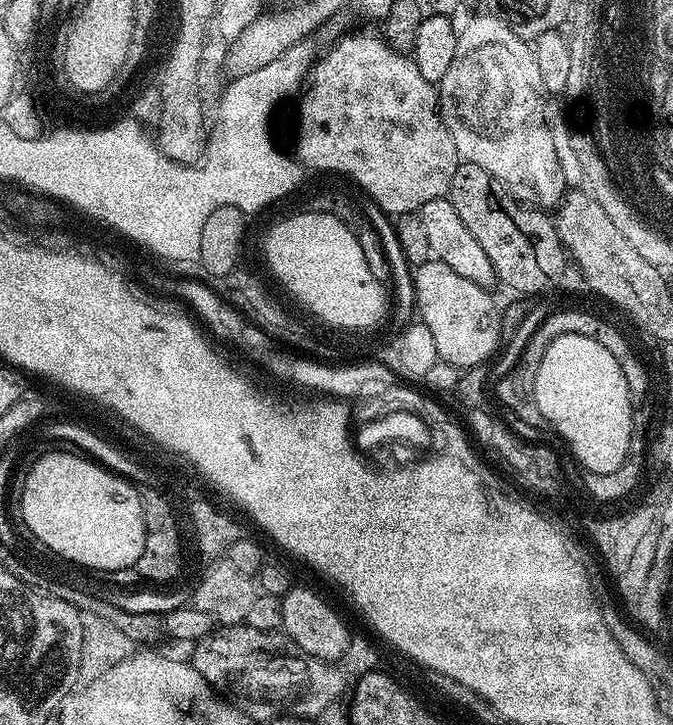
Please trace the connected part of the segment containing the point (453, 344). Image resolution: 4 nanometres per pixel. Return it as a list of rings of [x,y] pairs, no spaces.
[[[427,260],[421,268],[415,269],[415,307],[420,308],[419,319],[434,334],[434,346],[438,346],[441,360],[465,370],[484,366],[495,357],[501,347],[496,341],[496,312],[488,304],[488,296],[479,284],[470,282],[450,270],[441,260]]]

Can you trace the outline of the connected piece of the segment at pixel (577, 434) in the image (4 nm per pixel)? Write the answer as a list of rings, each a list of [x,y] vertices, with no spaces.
[[[562,334],[562,338],[554,338],[554,342],[550,342],[538,366],[536,405],[550,428],[552,424],[553,430],[568,443],[571,455],[584,460],[597,473],[618,470],[626,462],[632,436],[630,388],[626,386],[626,374],[622,374],[618,358],[614,358],[606,346],[594,342],[594,338],[586,338],[582,334]]]

